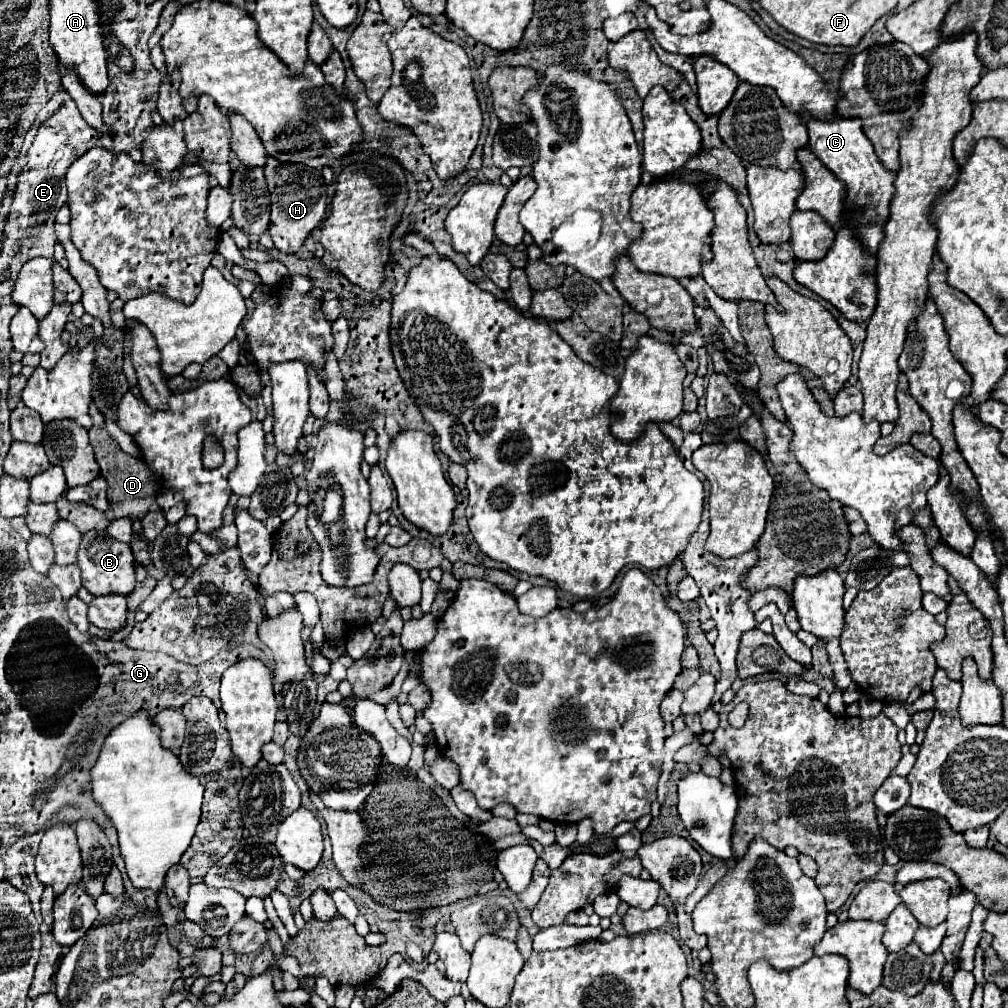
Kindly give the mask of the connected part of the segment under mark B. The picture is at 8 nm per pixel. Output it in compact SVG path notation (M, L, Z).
M83 534L79 548L79 568L83 572L83 586L93 596L105 594L121 594L127 596L135 590L135 558L127 544L117 542L109 534Z

